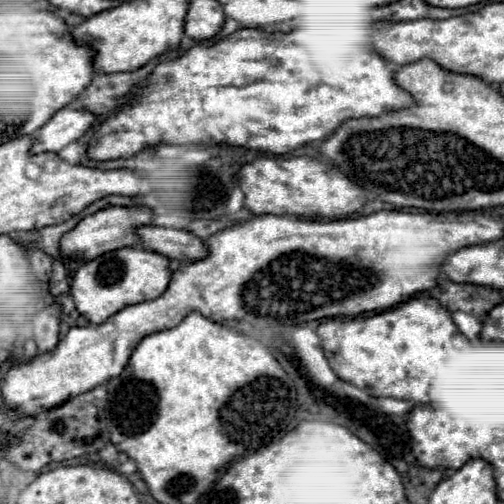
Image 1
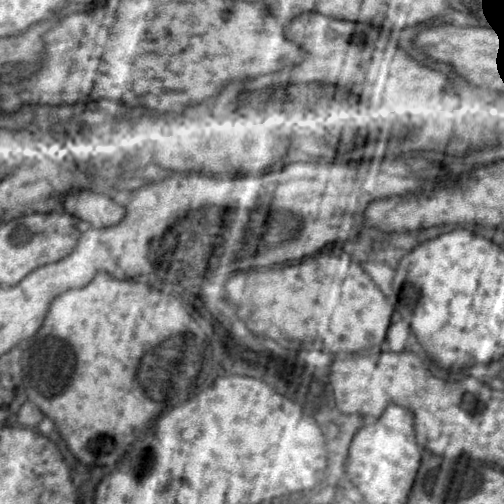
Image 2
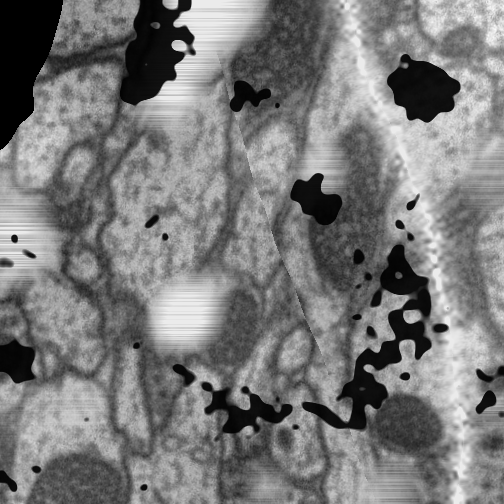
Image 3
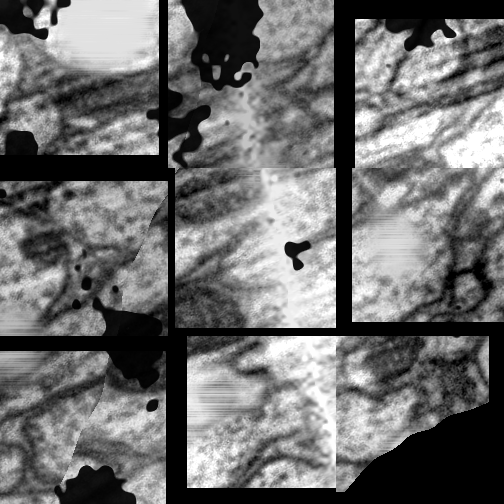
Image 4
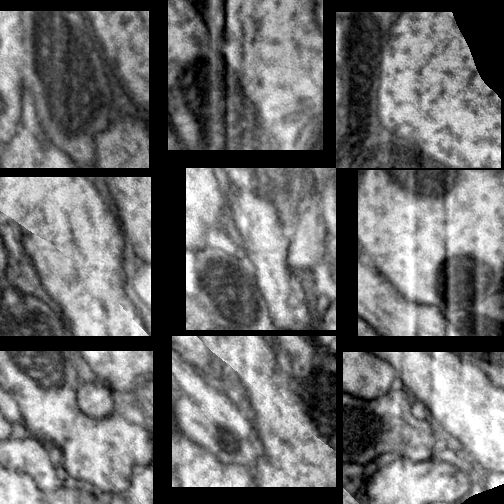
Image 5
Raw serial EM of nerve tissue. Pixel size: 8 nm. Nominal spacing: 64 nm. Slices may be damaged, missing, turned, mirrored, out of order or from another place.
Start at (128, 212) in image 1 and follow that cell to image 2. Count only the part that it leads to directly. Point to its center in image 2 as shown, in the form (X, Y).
(37, 188)

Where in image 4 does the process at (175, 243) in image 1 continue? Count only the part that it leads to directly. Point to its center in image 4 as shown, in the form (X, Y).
(359, 121)

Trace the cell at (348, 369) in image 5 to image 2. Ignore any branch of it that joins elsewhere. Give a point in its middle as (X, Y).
(17, 247)

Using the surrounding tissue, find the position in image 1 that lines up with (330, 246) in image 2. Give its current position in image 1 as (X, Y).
(420, 295)

